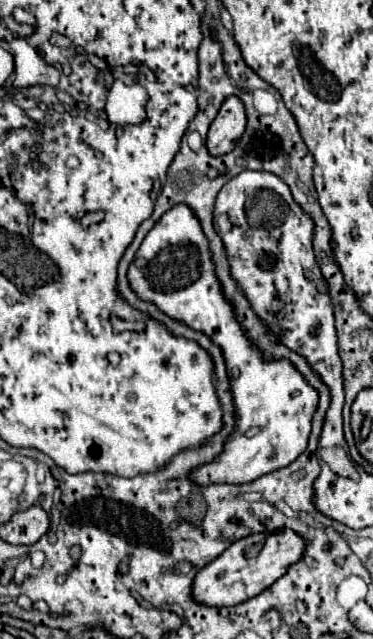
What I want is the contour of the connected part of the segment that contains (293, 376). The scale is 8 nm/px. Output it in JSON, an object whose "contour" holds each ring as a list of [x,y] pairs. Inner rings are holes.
{"contour":[[[177,204],[163,214],[135,252],[127,278],[131,290],[141,300],[153,302],[163,314],[181,320],[195,332],[205,332],[225,356],[229,392],[233,392],[233,406],[237,408],[237,428],[209,464],[189,472],[189,480],[197,486],[245,484],[289,466],[307,448],[311,416],[319,396],[289,360],[265,362],[247,340],[239,322],[233,320],[233,308],[223,298],[213,272],[207,238],[189,206]]]}

